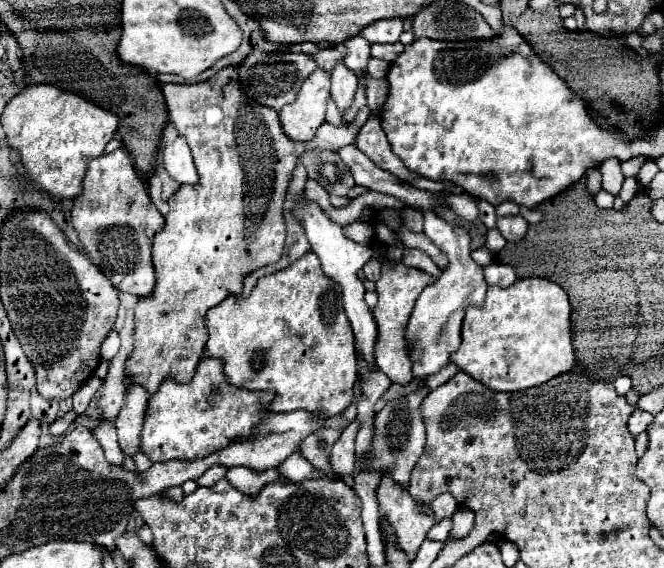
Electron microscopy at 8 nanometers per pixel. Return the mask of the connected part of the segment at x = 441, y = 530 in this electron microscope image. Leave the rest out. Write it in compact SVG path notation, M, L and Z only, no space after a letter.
M442 519L442 521L434 523L434 527L427 533L427 538L433 538L434 541L445 543L452 529L452 525L452 519Z

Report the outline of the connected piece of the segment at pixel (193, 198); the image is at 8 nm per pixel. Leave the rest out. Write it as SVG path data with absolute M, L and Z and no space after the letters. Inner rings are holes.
M234 65L224 67L204 83L166 83L162 93L170 121L176 125L178 133L186 137L192 149L200 181L196 185L182 185L168 199L170 211L166 215L166 225L158 235L154 235L152 247L156 287L152 295L140 299L136 307L134 351L126 363L126 375L130 381L134 379L136 383L142 383L150 395L158 389L164 377L188 381L194 375L208 339L204 323L208 309L222 303L228 295L240 295L244 275L280 259L286 237L286 225L282 219L284 191L298 159L298 145L282 131L278 111L262 105L250 107L250 97L244 95Z

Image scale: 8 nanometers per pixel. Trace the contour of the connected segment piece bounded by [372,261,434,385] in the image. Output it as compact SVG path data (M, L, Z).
M394 261L382 263L382 275L376 281L378 305L372 311L378 323L378 343L376 343L374 357L376 357L378 369L386 373L392 383L408 385L412 381L412 359L410 359L410 347L406 341L406 327L408 327L414 301L418 299L422 289L428 287L430 283L434 283L434 277L430 277L428 273L420 269L406 267L404 263L394 263Z

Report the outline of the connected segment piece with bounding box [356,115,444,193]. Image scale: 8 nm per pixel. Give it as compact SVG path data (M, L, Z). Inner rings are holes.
M372 115L368 117L368 121L364 123L364 127L360 129L358 133L358 139L356 139L356 147L366 155L370 157L380 169L386 169L390 171L394 177L418 187L418 189L428 189L432 193L442 193L444 191L444 185L438 183L438 181L430 181L414 171L410 171L408 167L404 167L404 163L392 153L390 149L390 143L386 141L386 135L380 127L380 119L374 119Z

